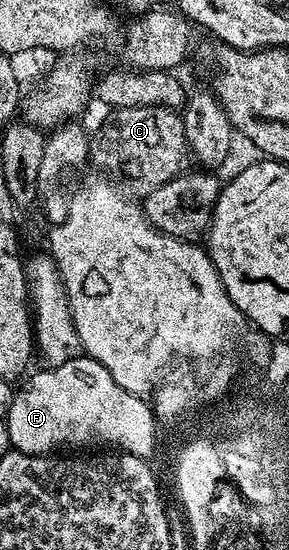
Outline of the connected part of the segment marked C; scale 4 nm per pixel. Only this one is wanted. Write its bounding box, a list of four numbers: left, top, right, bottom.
[90,107,190,192]

